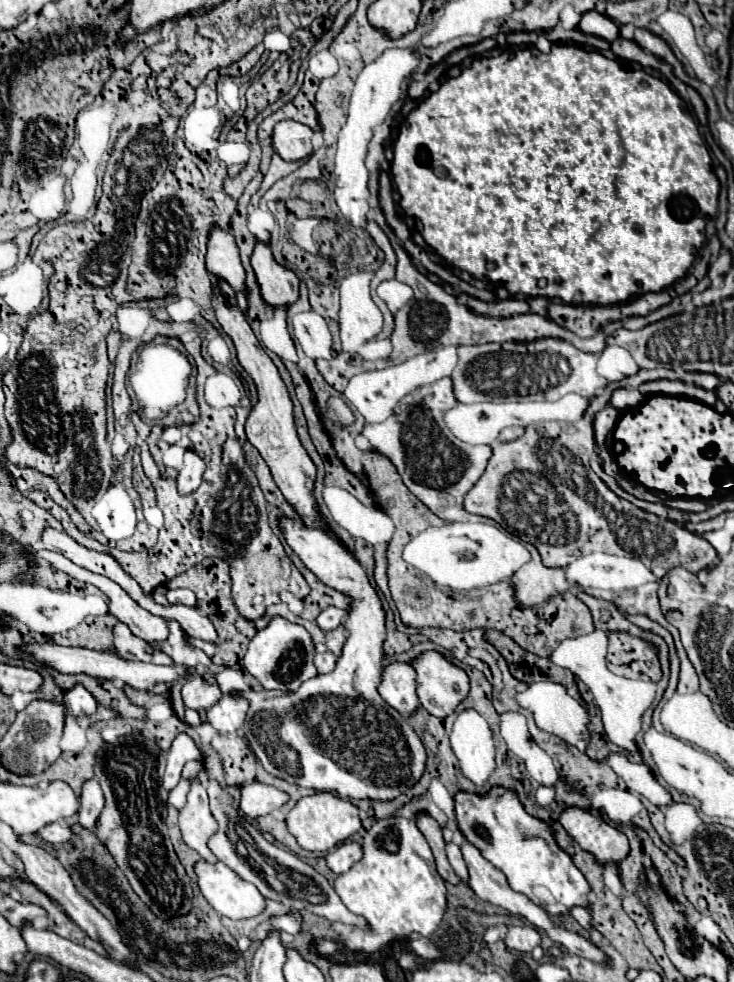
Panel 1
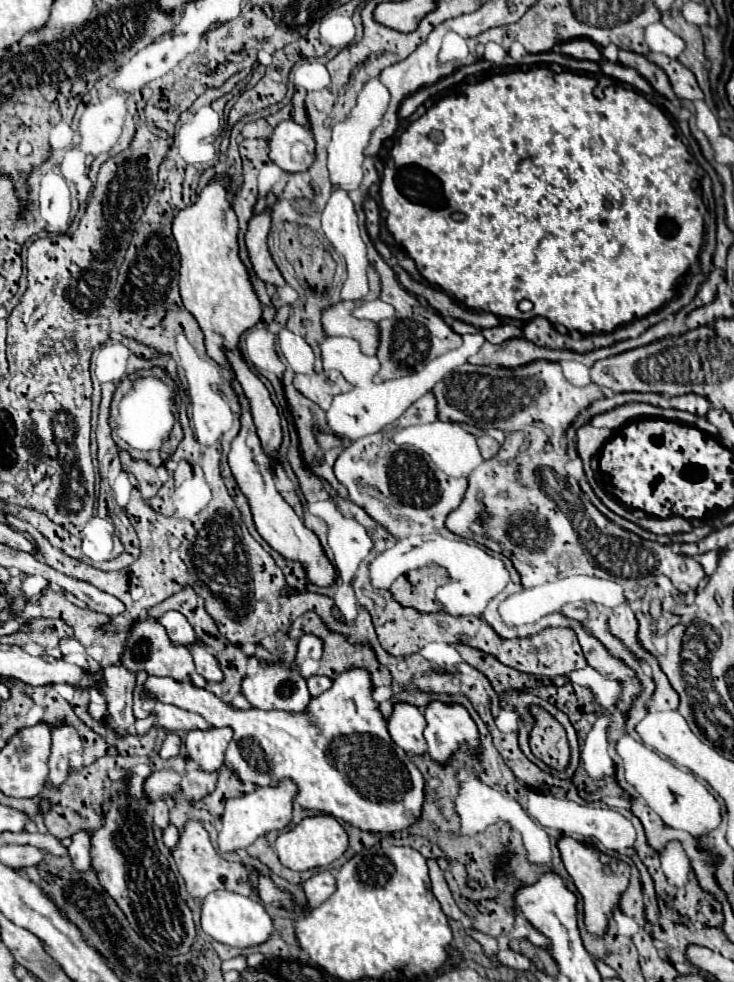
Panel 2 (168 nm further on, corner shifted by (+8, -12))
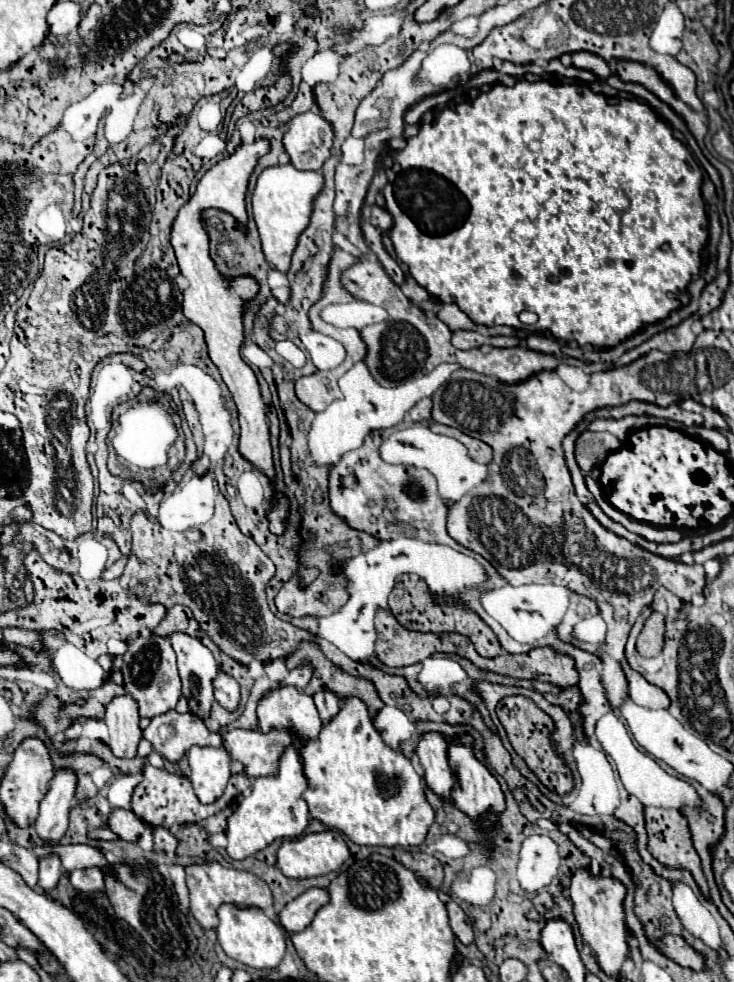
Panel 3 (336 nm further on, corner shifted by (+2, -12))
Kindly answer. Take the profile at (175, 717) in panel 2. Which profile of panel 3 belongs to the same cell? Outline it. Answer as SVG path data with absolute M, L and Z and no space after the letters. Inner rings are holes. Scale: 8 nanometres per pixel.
M174 710L152 718L150 726L142 732L142 738L152 744L154 752L172 764L178 764L192 746L208 746L208 736L210 732L204 722Z

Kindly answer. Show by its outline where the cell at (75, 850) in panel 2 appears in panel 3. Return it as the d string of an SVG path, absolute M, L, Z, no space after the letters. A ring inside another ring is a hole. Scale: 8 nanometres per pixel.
M77 869L70 874L70 884L82 894L96 894L104 888L104 874L100 870Z

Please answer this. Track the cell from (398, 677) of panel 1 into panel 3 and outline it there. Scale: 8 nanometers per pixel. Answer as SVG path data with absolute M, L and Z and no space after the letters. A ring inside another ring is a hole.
M424 734L420 738L416 750L420 762L426 770L426 784L428 788L442 800L452 802L452 788L454 788L454 774L448 764L448 744L440 734Z

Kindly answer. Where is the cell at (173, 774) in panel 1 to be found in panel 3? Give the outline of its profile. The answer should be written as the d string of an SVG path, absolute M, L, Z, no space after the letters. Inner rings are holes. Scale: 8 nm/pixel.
M154 828L154 852L166 852L166 854L174 854L178 846L178 840L170 834L168 828Z

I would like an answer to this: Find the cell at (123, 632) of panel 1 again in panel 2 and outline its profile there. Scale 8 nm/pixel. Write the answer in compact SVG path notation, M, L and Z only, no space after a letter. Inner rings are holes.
M112 664L104 668L106 678L106 702L108 702L108 720L118 724L118 732L126 734L132 730L136 718L132 714L132 692L136 686L136 674L122 664Z

